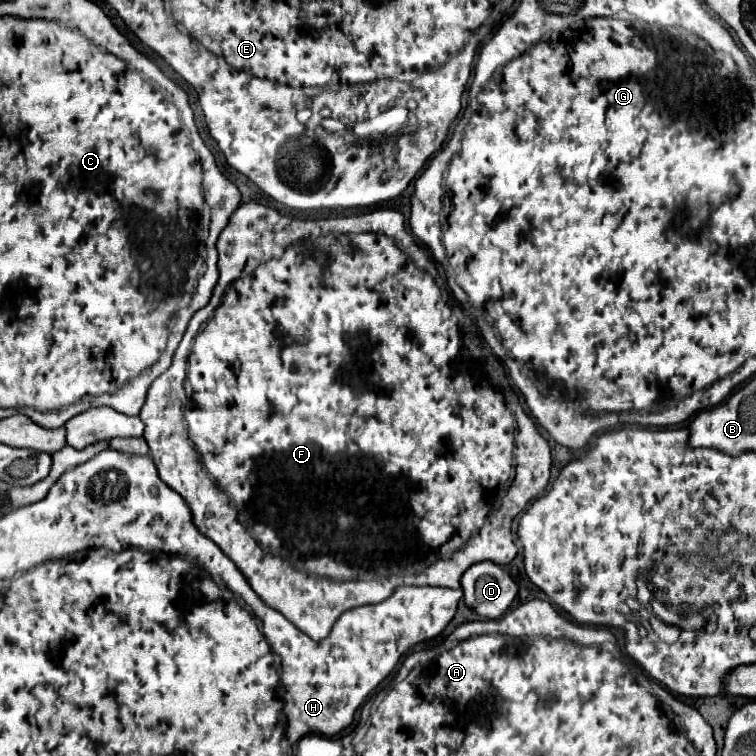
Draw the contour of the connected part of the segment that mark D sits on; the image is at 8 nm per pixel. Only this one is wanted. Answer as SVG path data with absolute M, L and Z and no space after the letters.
M474 564L460 580L464 604L482 618L500 618L518 594L512 576L498 564Z

